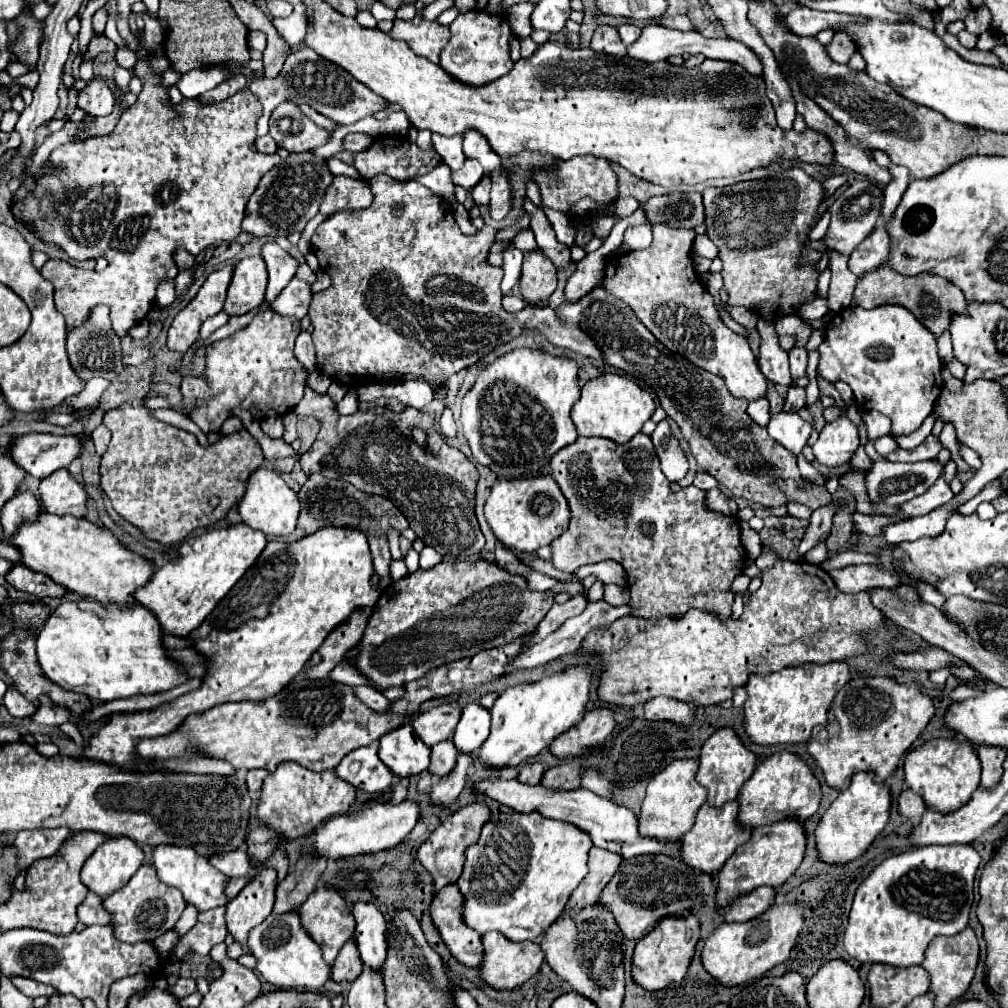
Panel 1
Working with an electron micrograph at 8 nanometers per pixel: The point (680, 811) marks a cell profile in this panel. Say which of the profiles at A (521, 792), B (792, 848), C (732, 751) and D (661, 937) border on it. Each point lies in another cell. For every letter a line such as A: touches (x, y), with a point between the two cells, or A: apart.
A: touches (652, 837)
B: apart
C: touches (699, 782)
D: apart

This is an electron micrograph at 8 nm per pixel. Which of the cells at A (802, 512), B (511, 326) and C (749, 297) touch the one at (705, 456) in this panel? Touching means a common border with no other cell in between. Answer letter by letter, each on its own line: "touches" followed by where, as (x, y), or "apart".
A: touches (800, 503)
B: touches (582, 330)
C: apart

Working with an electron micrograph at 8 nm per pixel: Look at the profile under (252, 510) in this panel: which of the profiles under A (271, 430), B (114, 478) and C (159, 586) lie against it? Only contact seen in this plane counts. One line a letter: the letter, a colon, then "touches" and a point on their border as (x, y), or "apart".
A: apart
B: touches (245, 484)
C: touches (255, 529)

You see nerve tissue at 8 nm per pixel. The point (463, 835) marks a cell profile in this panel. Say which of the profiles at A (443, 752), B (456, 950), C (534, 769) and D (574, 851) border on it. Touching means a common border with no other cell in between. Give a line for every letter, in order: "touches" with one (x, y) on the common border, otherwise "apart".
A: apart
B: touches (445, 886)
C: apart
D: touches (469, 846)

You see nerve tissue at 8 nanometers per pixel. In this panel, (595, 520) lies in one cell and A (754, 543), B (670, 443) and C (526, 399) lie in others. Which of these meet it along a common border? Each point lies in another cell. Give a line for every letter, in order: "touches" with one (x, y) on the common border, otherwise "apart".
A: touches (740, 540)
B: touches (658, 460)
C: touches (559, 451)

